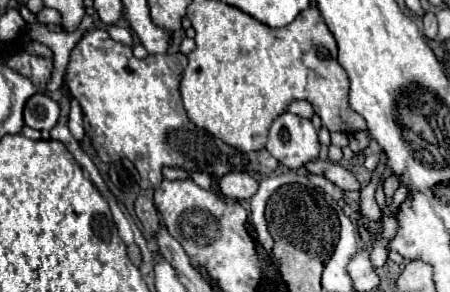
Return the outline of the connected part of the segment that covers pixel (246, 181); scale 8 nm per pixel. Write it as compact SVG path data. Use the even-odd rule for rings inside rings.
M230 172L218 182L220 182L220 192L232 200L252 198L258 190L258 180L246 172Z

